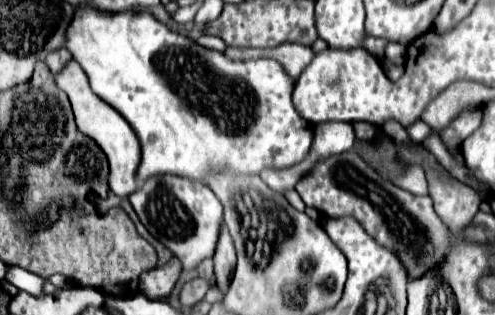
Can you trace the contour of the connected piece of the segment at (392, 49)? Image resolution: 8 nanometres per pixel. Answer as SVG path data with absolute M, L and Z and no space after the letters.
M387 44L385 46L385 58L391 58L393 62L397 62L397 64L401 64L403 60L405 60L405 48L401 46L401 44Z

